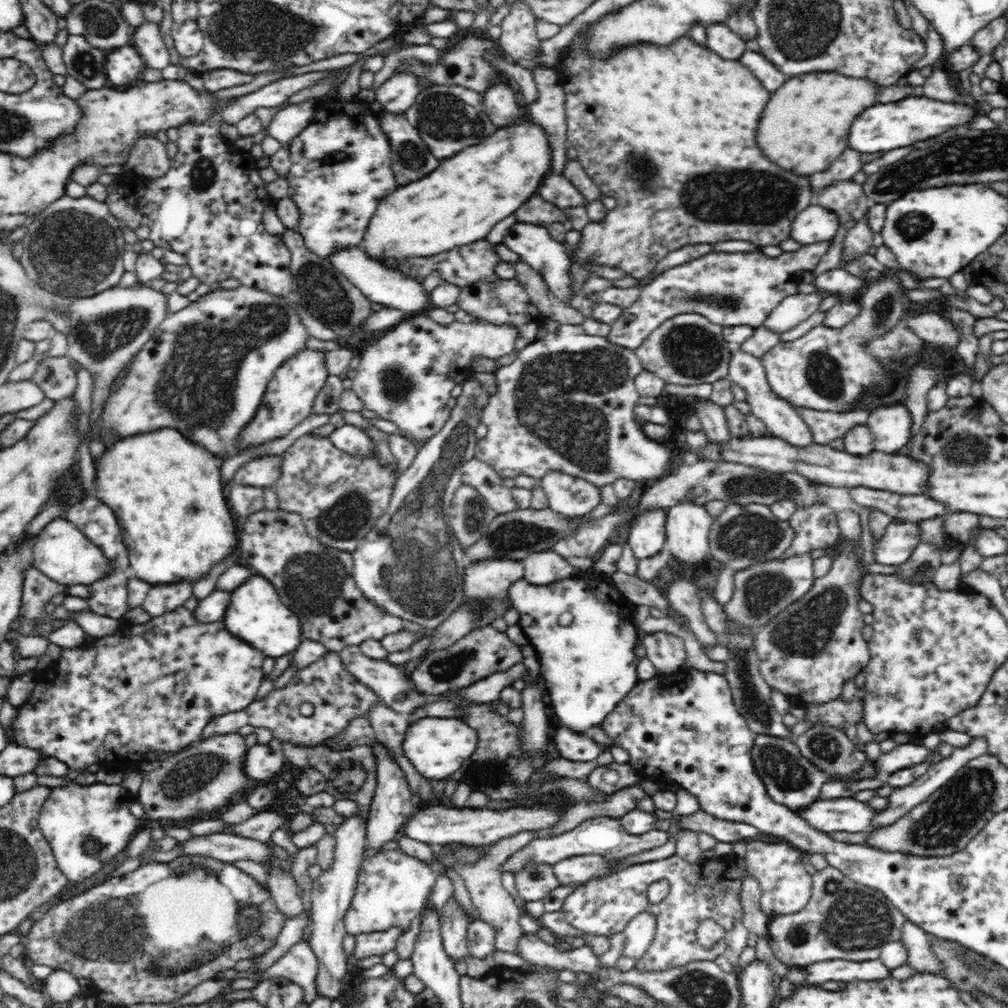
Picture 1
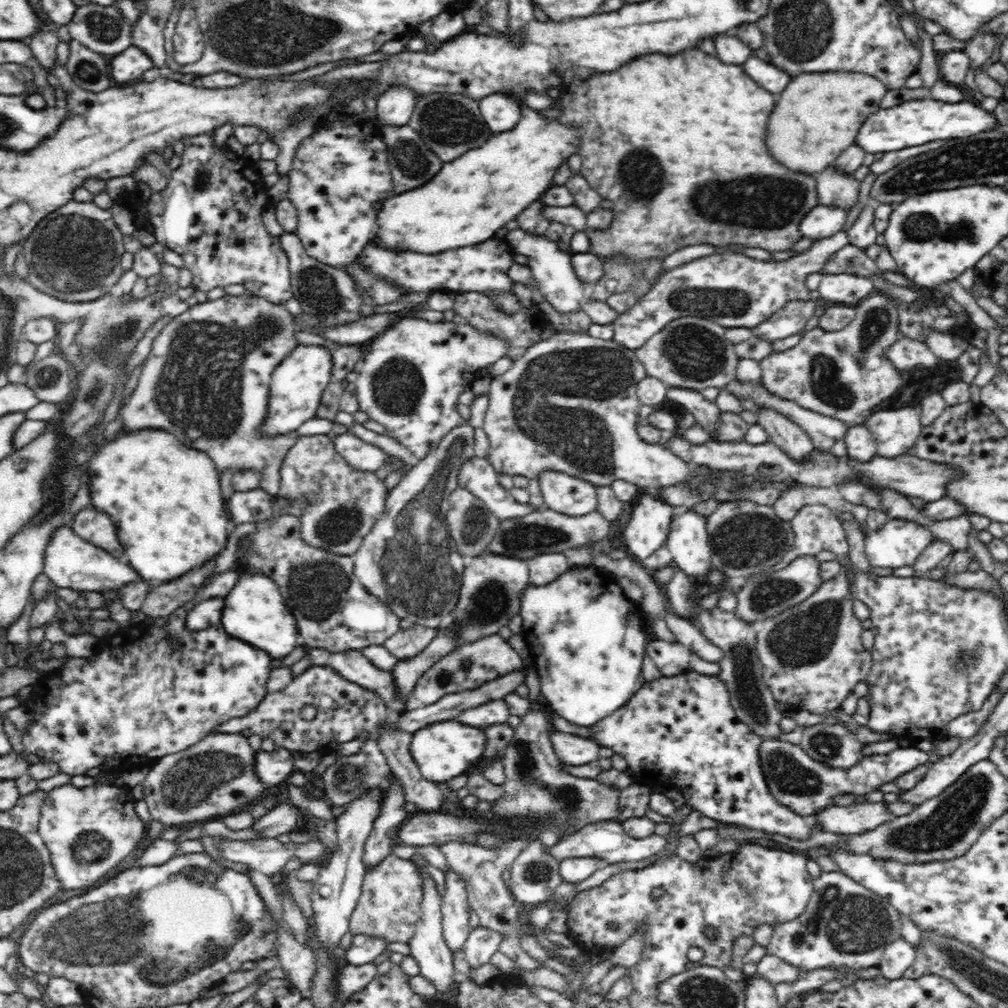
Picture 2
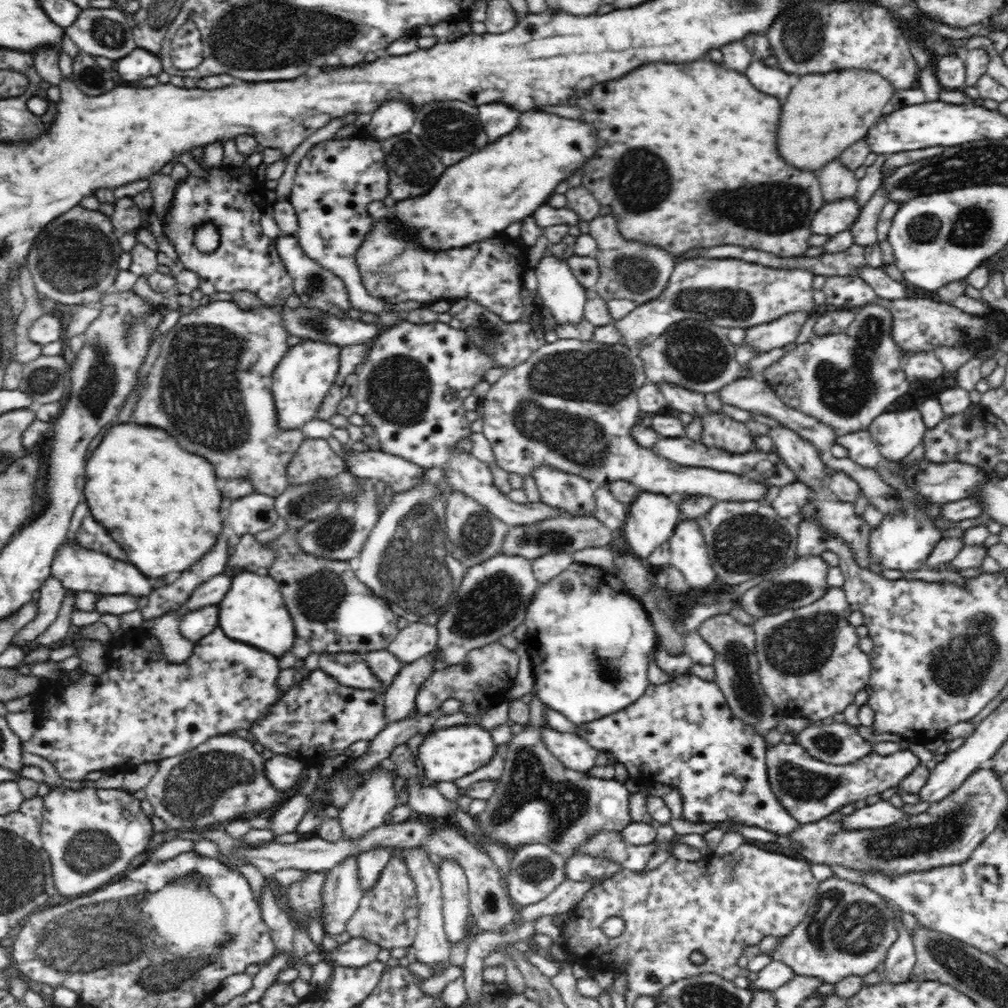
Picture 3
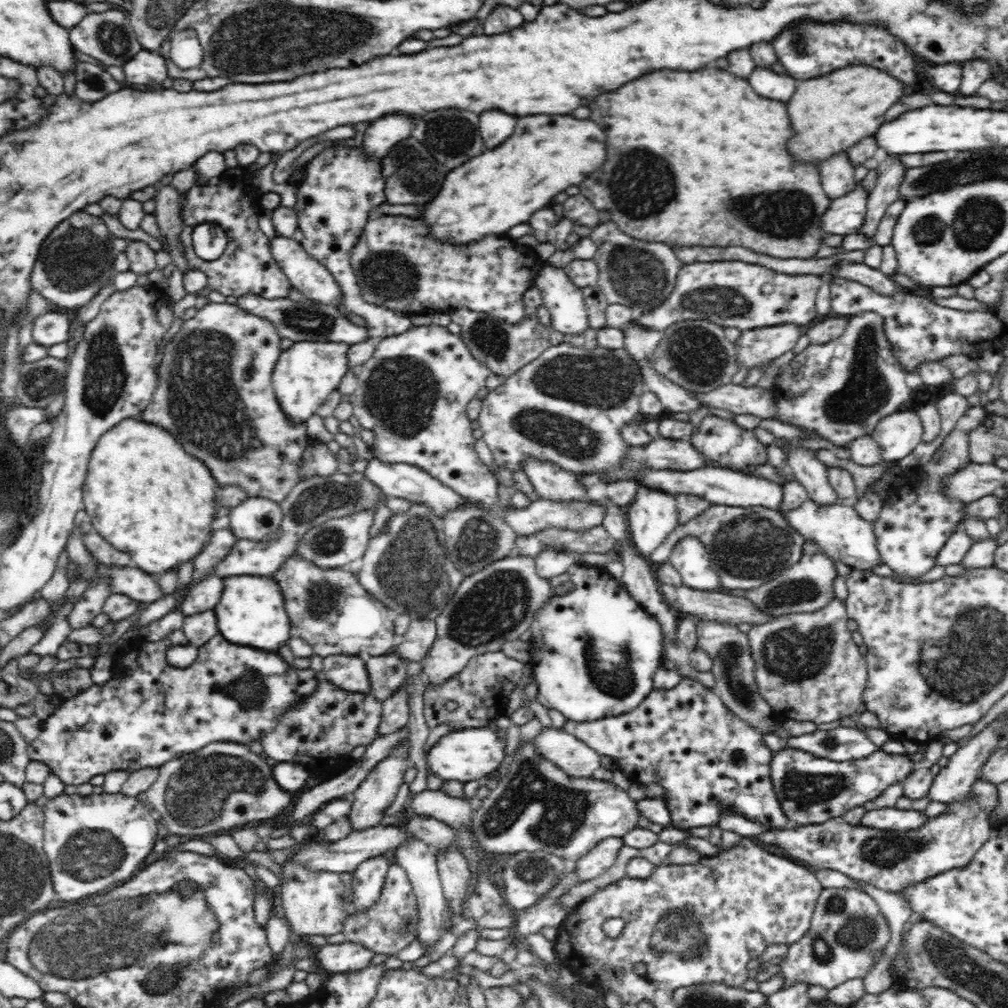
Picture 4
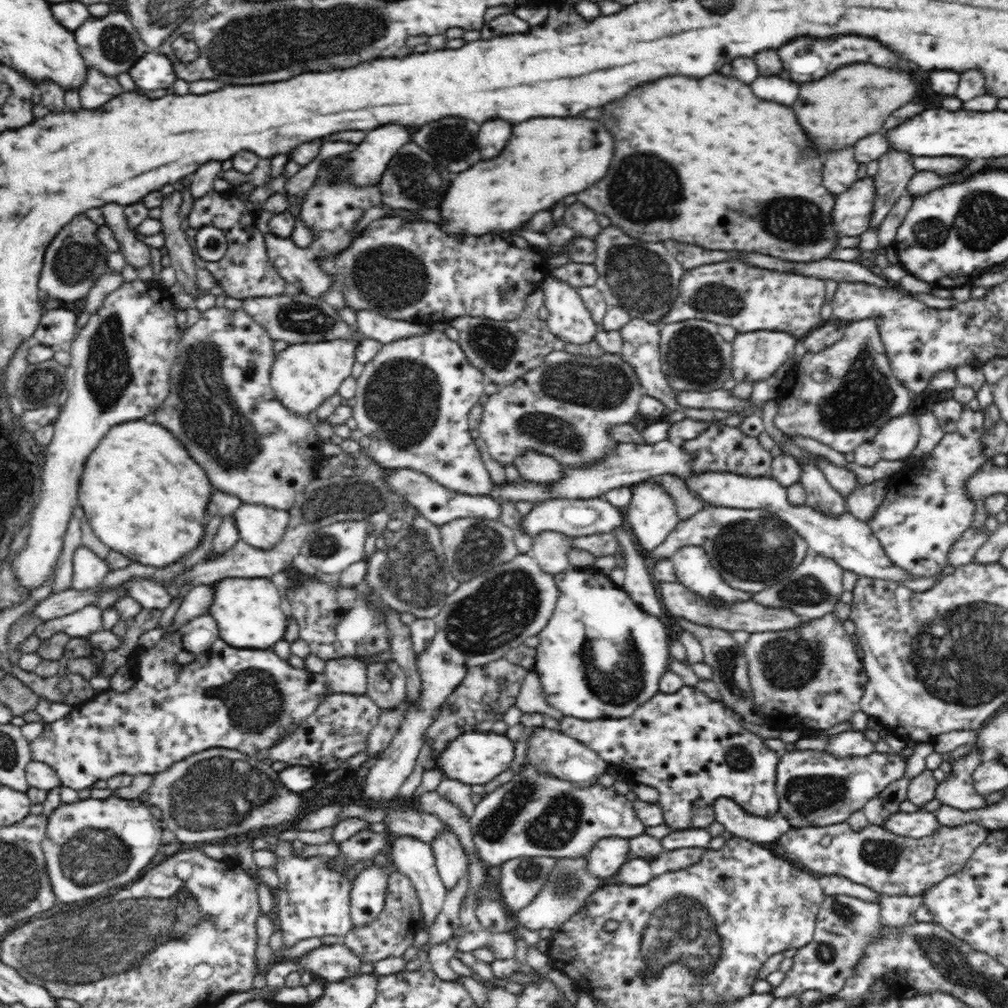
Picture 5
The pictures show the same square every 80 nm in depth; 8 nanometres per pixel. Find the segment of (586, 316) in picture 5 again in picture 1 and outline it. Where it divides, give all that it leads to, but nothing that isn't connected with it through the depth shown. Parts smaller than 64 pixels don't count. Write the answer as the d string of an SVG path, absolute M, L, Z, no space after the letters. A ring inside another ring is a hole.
M514 224L506 238L503 239L503 244L508 246L512 252L516 252L526 264L529 264L540 276L546 281L546 285L554 296L569 304L572 297L575 295L571 292L571 275L570 272L570 255L566 250L564 243L554 240L546 226L532 226L532 224Z

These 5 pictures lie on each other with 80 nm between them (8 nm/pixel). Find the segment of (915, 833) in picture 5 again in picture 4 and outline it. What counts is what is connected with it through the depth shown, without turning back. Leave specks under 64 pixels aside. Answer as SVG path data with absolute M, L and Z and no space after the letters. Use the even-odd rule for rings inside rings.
M878 808L878 810L866 810L861 824L875 829L906 831L919 827L927 818L922 811L914 809Z

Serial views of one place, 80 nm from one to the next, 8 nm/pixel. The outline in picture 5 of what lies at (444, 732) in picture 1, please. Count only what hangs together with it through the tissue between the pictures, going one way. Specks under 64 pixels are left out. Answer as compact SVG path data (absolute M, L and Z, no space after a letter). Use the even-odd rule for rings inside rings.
M467 731L451 739L447 746L440 751L436 766L446 777L458 780L464 784L488 784L498 774L510 769L514 761L516 748L506 734L500 735L492 731Z

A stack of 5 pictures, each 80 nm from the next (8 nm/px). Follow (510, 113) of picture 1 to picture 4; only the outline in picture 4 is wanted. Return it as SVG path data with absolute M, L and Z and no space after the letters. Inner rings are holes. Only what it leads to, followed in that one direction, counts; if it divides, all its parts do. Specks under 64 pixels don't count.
M498 110L484 112L480 116L480 132L482 132L486 150L490 150L490 146L498 146L498 142L504 142L506 138L510 138L510 134L514 132L514 126L516 126L514 116L508 116Z

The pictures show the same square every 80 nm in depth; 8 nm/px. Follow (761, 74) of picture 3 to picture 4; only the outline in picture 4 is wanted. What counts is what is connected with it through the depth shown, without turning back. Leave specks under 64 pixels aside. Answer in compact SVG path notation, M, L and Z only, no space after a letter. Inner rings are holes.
M756 68L750 74L750 86L754 86L756 94L762 94L764 98L778 98L780 102L786 102L790 94L794 94L796 80L790 76L780 76L766 68Z

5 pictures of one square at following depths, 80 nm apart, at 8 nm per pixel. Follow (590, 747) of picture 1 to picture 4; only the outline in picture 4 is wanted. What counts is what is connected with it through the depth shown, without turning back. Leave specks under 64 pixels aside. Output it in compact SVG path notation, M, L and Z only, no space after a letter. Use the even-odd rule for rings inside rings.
M544 727L536 736L537 750L566 774L590 778L601 767L601 756L563 729Z

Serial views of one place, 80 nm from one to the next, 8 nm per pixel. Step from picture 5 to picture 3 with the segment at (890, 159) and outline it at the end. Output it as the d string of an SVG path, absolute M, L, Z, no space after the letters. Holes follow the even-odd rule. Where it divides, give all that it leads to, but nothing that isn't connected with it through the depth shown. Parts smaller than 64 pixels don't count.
M882 184L873 193L871 198L860 210L860 216L856 222L850 226L852 236L856 245L868 246L878 242L877 240L877 222L880 218L882 208L888 202L888 191L882 189Z

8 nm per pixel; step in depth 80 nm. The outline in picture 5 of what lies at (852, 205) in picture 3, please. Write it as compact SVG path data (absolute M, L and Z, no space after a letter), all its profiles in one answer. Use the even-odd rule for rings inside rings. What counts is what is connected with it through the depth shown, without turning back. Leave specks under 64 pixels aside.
M873 177L858 179L848 190L835 196L831 224L844 236L860 236L870 228L876 187Z

